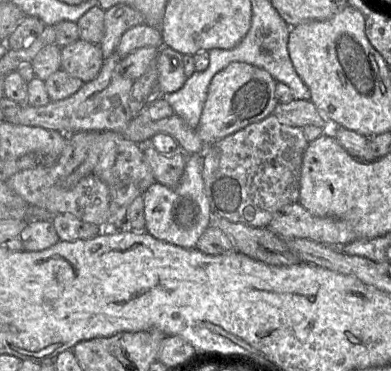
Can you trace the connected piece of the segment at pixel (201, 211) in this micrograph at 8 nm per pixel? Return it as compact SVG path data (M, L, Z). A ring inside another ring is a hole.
M190 154L175 188L153 183L143 194L145 231L154 238L183 248L196 248L198 239L211 224L212 214L204 190L203 155Z

